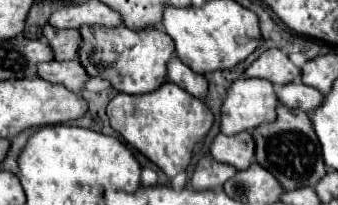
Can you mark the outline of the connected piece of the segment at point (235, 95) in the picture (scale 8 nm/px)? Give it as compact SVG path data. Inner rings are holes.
M237 79L221 107L221 133L237 135L277 119L277 93L267 79Z

